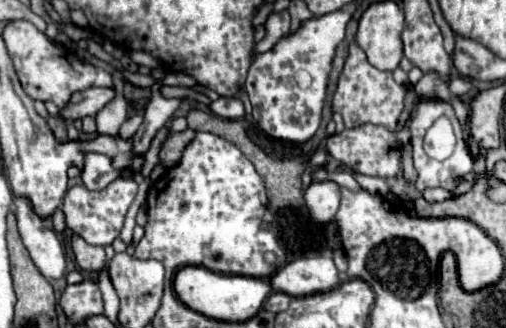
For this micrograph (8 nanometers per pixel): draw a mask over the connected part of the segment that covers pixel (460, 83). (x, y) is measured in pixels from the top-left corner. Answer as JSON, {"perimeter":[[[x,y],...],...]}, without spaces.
{"perimeter":[[[455,78],[448,84],[449,90],[456,95],[464,95],[472,89],[470,81],[466,78]]]}

